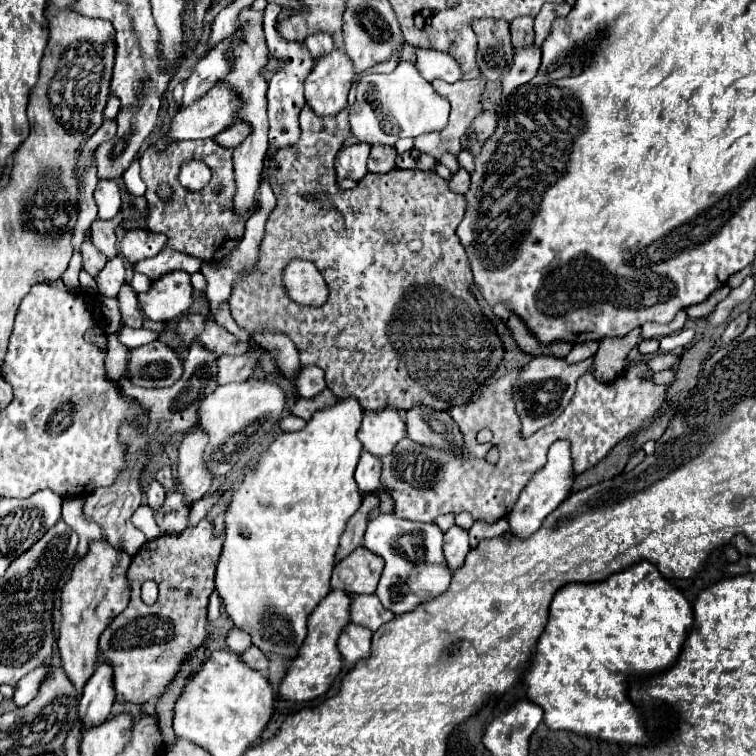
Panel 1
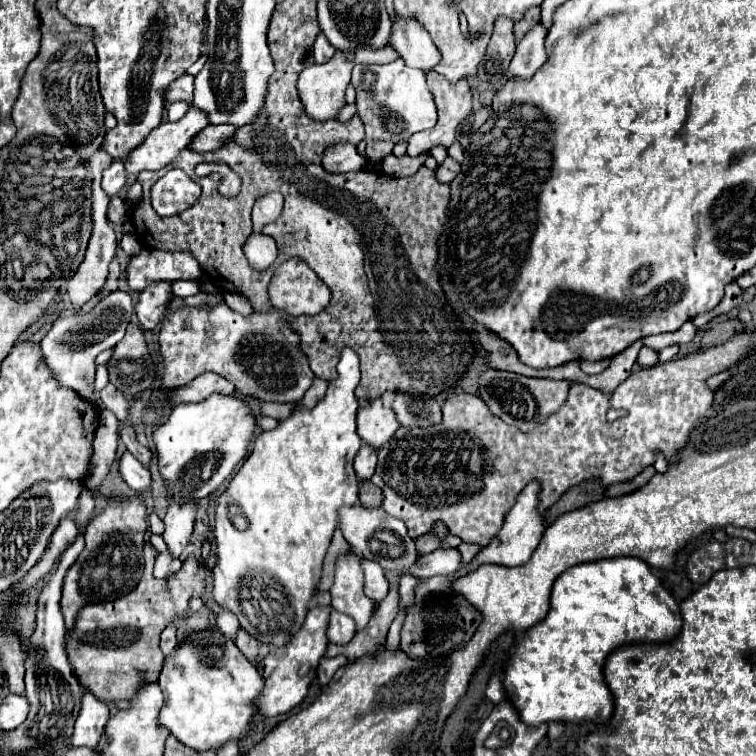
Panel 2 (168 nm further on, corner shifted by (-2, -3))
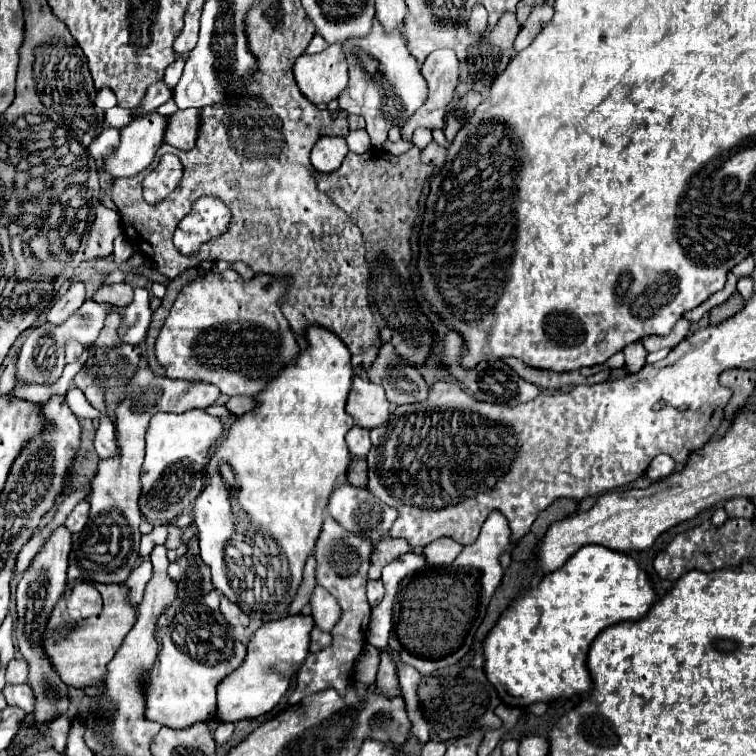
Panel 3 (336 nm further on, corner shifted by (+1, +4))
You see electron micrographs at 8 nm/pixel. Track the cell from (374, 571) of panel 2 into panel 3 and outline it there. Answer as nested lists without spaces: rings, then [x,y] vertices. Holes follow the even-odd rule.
[[[369,581],[367,583],[367,599],[369,599],[371,607],[381,603],[381,599],[383,599],[383,583],[381,581]]]

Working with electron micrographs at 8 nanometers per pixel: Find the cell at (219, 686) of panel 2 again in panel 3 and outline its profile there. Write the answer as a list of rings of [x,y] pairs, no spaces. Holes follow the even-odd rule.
[[[181,583],[177,591],[177,599],[159,615],[157,619],[157,643],[159,643],[159,655],[147,673],[141,677],[141,687],[145,695],[145,717],[151,721],[157,721],[171,729],[185,729],[187,725],[195,725],[195,721],[213,721],[215,715],[215,689],[223,675],[231,673],[243,663],[245,657],[245,645],[235,639],[233,629],[225,621],[225,617],[219,611],[213,611],[205,605],[201,587],[191,587],[191,583]]]

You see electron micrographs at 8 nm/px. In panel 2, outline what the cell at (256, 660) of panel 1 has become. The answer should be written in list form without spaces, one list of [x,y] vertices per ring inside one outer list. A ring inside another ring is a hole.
[[[240,630],[238,636],[236,636],[236,646],[238,650],[254,664],[258,664],[258,642],[246,632],[246,630]]]

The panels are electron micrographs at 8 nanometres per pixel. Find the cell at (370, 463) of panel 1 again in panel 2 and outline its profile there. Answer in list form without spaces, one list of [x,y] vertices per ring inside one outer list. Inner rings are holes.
[[[366,444],[358,450],[356,460],[354,460],[354,470],[356,470],[360,482],[370,480],[374,476],[374,470],[376,470],[376,454],[378,454],[376,448],[368,448]]]

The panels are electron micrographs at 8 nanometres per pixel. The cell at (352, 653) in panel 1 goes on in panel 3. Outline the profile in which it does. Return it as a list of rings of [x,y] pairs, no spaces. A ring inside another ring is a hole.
[[[317,585],[311,593],[311,599],[309,599],[309,605],[311,605],[311,617],[315,621],[315,625],[321,629],[321,631],[329,631],[333,629],[335,621],[339,621],[341,617],[341,609],[339,609],[339,603],[335,601],[335,597],[331,597],[327,593],[327,589],[323,589],[321,585]]]

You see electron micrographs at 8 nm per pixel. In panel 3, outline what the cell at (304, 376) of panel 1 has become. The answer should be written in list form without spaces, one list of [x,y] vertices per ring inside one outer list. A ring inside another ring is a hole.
[[[225,269],[223,273],[205,271],[195,281],[185,285],[177,295],[155,343],[157,361],[161,367],[165,367],[167,377],[211,383],[227,397],[253,397],[259,393],[259,389],[263,389],[263,385],[299,353],[299,345],[279,309],[279,295],[283,289],[285,285],[279,277],[255,275],[253,279],[245,281],[235,269]]]

